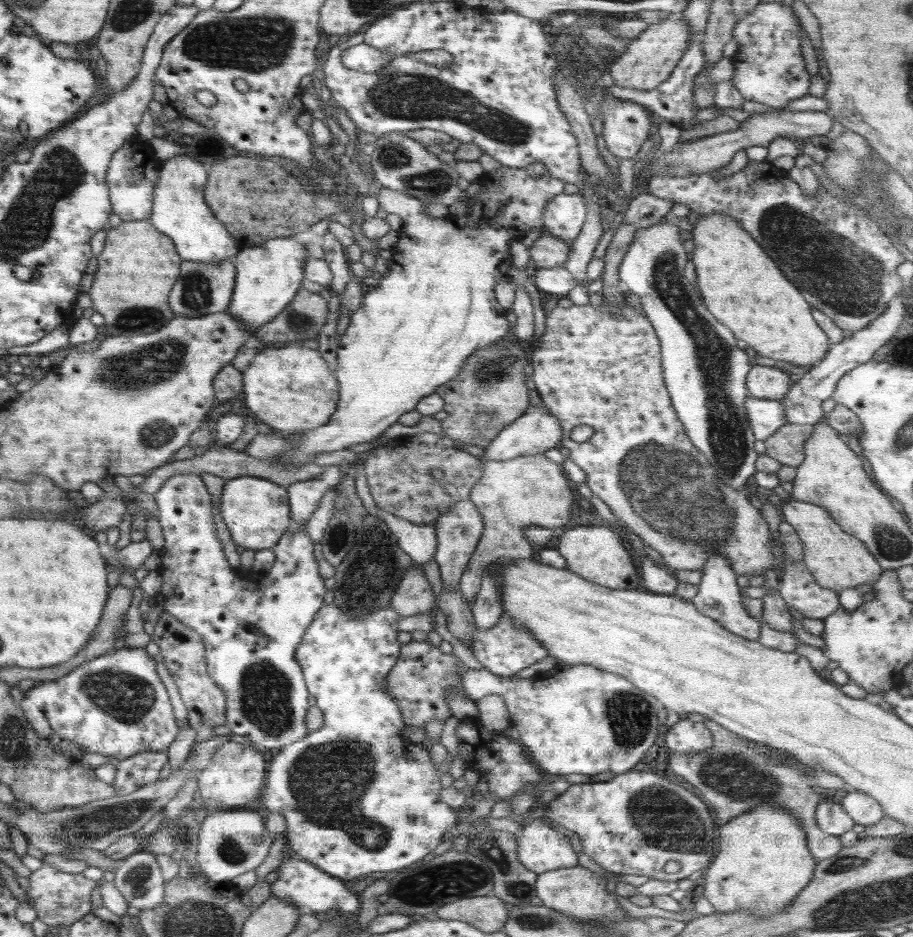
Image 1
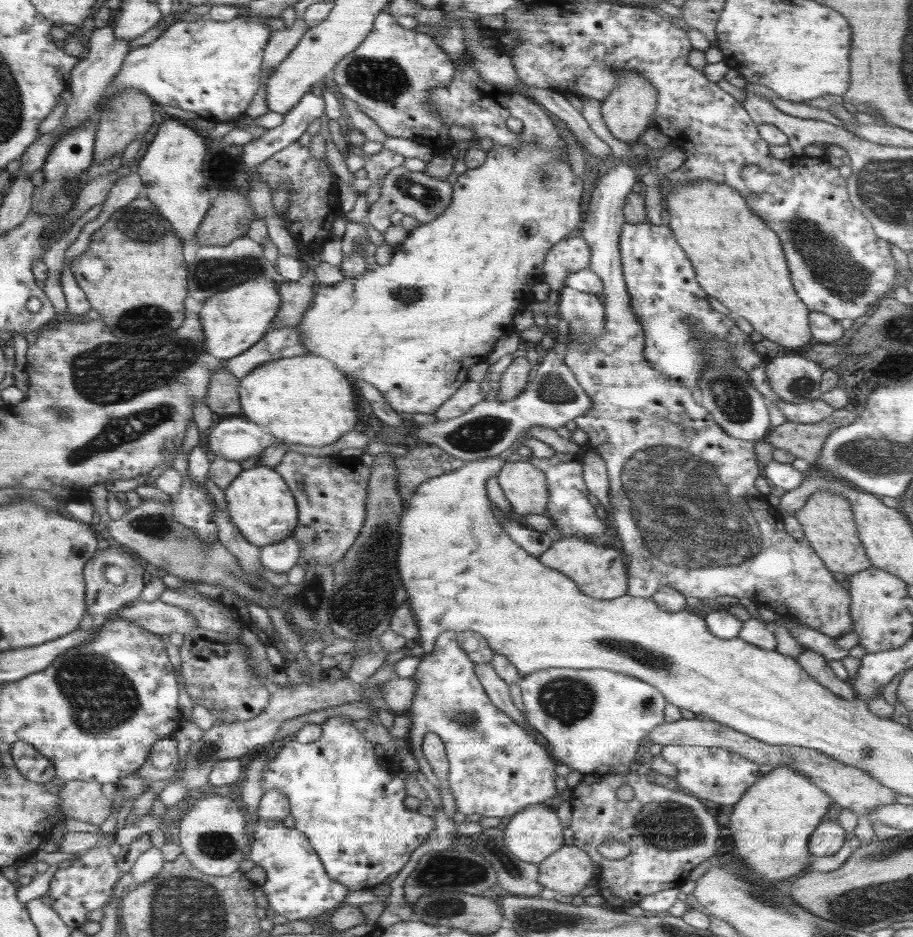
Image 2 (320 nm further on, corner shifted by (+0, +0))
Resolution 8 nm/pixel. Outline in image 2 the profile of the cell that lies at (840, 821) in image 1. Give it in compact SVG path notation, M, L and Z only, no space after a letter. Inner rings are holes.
M822 820L808 841L808 852L816 857L828 856L840 850L846 832L834 820Z

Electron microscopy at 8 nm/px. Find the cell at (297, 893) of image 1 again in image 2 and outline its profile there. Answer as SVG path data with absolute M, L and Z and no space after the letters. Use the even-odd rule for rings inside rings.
M258 818L250 850L246 853L248 861L265 870L265 881L261 887L268 898L269 908L289 921L302 921L338 908L345 904L344 898L351 891L327 875L308 837L300 830L286 828L282 821Z

